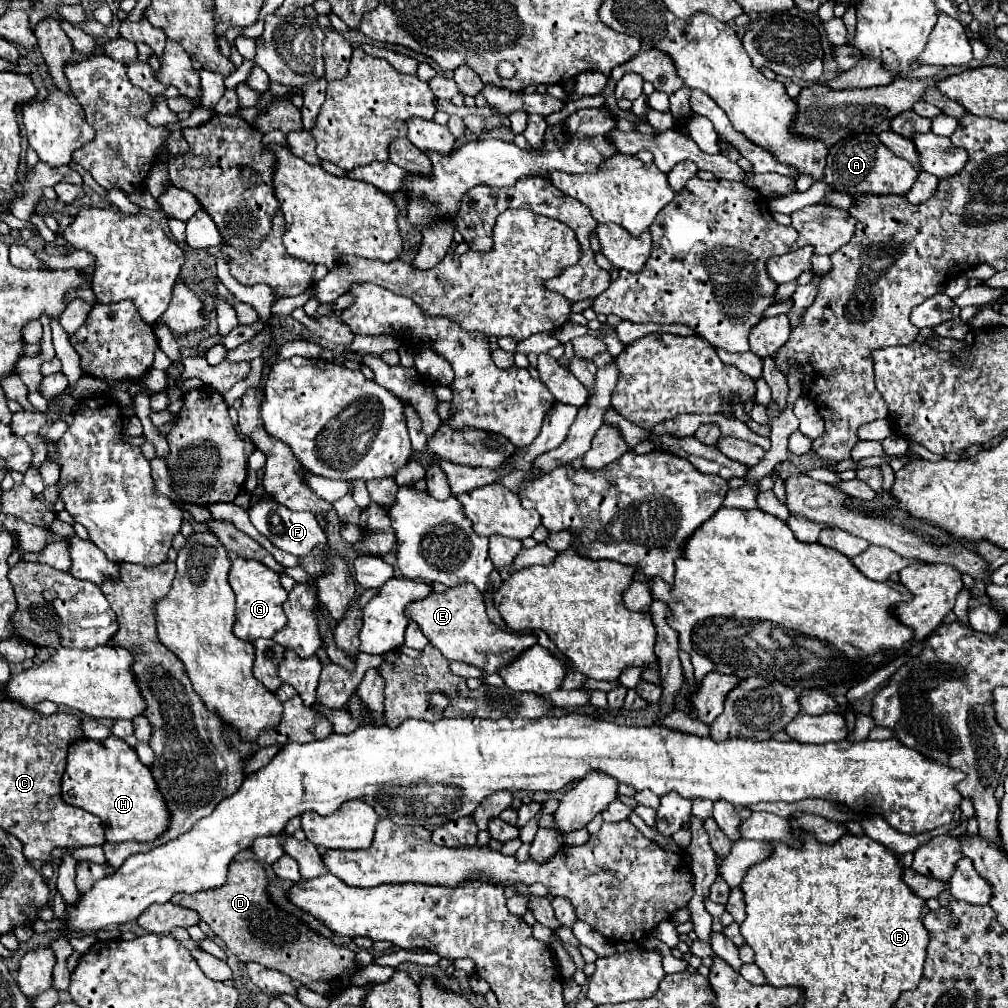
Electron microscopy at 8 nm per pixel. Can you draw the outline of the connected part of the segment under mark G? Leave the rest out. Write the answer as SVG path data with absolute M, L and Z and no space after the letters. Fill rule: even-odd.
M236 557L232 561L228 583L232 591L236 593L236 623L234 623L234 635L244 641L254 641L258 637L270 639L274 633L286 627L286 615L282 605L288 599L288 591L280 585L278 573L272 569L266 569L260 561L250 561L244 557Z

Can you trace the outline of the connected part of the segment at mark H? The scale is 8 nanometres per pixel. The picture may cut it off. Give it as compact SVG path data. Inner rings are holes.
M114 735L104 741L82 739L70 747L62 777L62 799L98 815L106 841L154 841L170 825L170 811L152 771L126 741Z

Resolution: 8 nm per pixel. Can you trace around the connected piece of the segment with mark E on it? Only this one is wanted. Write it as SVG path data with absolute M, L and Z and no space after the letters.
M474 585L452 587L446 593L432 593L422 601L414 601L406 607L406 615L416 621L428 641L442 651L448 661L462 661L478 667L480 671L492 675L502 667L518 659L526 649L538 643L538 637L532 633L506 633L496 627L488 615L482 593Z

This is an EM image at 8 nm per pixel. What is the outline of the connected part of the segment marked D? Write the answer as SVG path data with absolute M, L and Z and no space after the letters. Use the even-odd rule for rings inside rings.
M234 861L230 865L228 881L222 887L192 895L178 893L170 901L196 911L202 921L208 923L210 929L226 943L228 951L244 963L256 961L268 969L276 969L326 997L334 997L344 989L350 989L352 977L360 969L356 963L356 953L346 947L338 947L332 939L304 925L302 919L280 909L270 901L266 887L268 875L258 861Z

